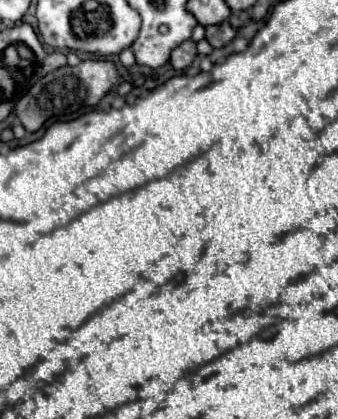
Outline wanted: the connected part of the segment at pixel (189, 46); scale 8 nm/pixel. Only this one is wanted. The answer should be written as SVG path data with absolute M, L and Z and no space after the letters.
M186 40L186 42L182 42L178 48L172 50L170 62L172 62L172 66L174 66L176 70L184 70L184 68L188 68L188 66L192 64L192 60L194 60L196 54L198 54L198 52L196 52L196 42L194 42L194 40Z

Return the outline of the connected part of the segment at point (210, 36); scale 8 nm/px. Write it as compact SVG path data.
M228 22L214 24L214 26L208 26L208 28L206 28L206 40L208 40L214 48L226 46L234 36L236 36L236 30L234 30Z

